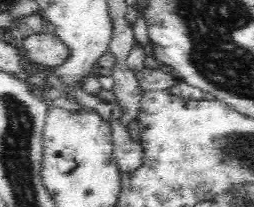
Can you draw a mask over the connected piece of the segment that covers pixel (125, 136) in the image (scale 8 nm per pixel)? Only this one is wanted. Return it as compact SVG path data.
M119 117L109 119L109 128L113 136L113 158L122 172L130 172L141 165L141 144L137 143Z

